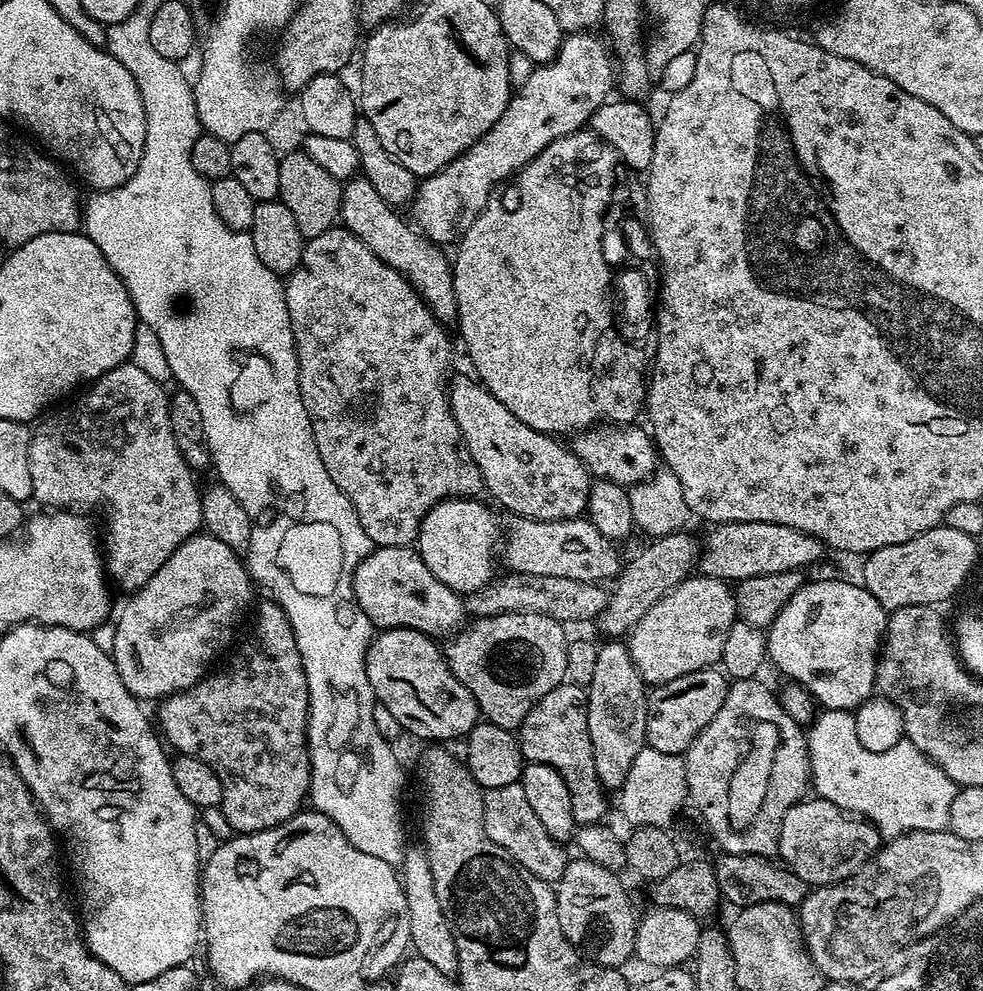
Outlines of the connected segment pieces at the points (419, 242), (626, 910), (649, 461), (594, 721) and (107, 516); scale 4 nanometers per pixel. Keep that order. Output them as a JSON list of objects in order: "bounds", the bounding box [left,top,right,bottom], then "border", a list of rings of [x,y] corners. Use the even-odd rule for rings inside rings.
[{"bounds":[339,174,458,326],"border":[[[362,174],[351,176],[343,181],[340,189],[339,223],[353,232],[360,241],[371,250],[386,266],[398,270],[410,282],[410,286],[426,302],[434,318],[445,326],[456,324],[458,302],[454,294],[454,278],[452,277],[452,260],[441,245],[428,239],[423,232],[417,230],[407,219],[399,216],[393,205],[387,204],[370,186],[370,182]]]},{"bounds":[554,858,638,968],"border":[[[583,858],[569,859],[562,878],[556,881],[554,891],[558,906],[558,922],[562,925],[562,934],[573,946],[580,949],[587,959],[601,964],[604,968],[620,968],[629,959],[633,959],[636,950],[636,925],[638,912],[632,909],[632,900],[619,880],[617,873],[606,866],[598,866],[598,862]]]},{"bounds":[570,422,658,486],"border":[[[604,422],[575,433],[571,437],[570,447],[574,455],[590,469],[593,477],[625,486],[640,484],[657,471],[658,449],[651,431],[647,427],[639,428],[638,425],[636,422],[630,424]]]},{"bounds":[586,639,649,790],"border":[[[609,639],[606,644],[598,647],[598,663],[594,665],[594,678],[586,686],[588,697],[588,713],[586,714],[586,726],[590,734],[590,742],[594,750],[594,768],[598,770],[598,778],[605,790],[619,790],[626,782],[626,774],[630,766],[634,766],[634,758],[646,746],[648,735],[646,734],[646,718],[648,717],[649,689],[644,679],[640,677],[640,671],[627,643],[619,639]]]},{"bounds":[30,362,204,594],"border":[[[129,362],[119,364],[114,370],[110,370],[96,380],[91,381],[80,394],[81,396],[69,408],[64,408],[61,412],[54,413],[53,416],[45,415],[35,425],[37,428],[33,427],[31,429],[30,482],[32,483],[32,500],[35,503],[40,503],[40,506],[48,510],[88,510],[84,508],[90,507],[91,504],[97,504],[100,507],[101,514],[104,515],[104,528],[102,524],[102,555],[106,561],[107,575],[115,587],[117,584],[124,591],[124,594],[131,594],[137,592],[139,588],[144,586],[154,576],[162,566],[162,562],[166,562],[166,558],[182,542],[186,542],[191,536],[197,535],[201,531],[204,523],[202,502],[200,501],[201,489],[199,487],[196,488],[196,480],[192,477],[195,476],[194,470],[186,462],[186,458],[182,458],[182,450],[178,450],[178,442],[174,442],[174,430],[170,430],[169,393],[166,391],[165,385],[154,382],[154,378],[148,377],[143,370],[138,370],[138,366],[134,366]]]}]

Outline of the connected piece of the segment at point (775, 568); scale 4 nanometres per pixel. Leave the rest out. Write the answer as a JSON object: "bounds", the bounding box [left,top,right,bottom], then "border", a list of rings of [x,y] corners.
{"bounds":[698,522,826,582],"border":[[[730,522],[708,528],[708,545],[704,544],[699,553],[698,568],[703,575],[713,576],[725,582],[739,582],[758,574],[778,574],[807,569],[807,564],[816,564],[826,553],[826,545],[816,536],[794,530],[790,526],[770,522]]]}

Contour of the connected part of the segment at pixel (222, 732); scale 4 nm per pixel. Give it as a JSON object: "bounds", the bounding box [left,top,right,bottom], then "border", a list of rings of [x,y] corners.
{"bounds":[158,598,312,834],"border":[[[264,598],[264,601],[260,605],[258,604],[255,605],[255,608],[257,607],[256,621],[252,624],[252,633],[245,638],[244,645],[237,650],[236,660],[230,661],[228,668],[222,669],[217,676],[205,675],[204,679],[199,680],[194,686],[183,688],[182,691],[175,692],[173,696],[165,696],[158,704],[158,708],[160,708],[158,728],[163,739],[169,745],[172,743],[177,748],[175,751],[179,755],[198,758],[203,764],[210,766],[210,770],[214,770],[214,774],[218,774],[218,778],[222,782],[222,802],[219,808],[230,822],[233,833],[236,834],[261,832],[286,822],[291,816],[301,811],[303,804],[300,803],[303,800],[305,803],[312,786],[312,763],[308,753],[308,683],[306,682],[306,670],[302,666],[302,654],[298,654],[298,642],[294,638],[294,630],[290,626],[287,614],[280,609],[279,604],[271,598]]]}

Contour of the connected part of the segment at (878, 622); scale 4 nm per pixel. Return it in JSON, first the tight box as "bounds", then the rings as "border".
{"bounds":[767,579,889,709],"border":[[[809,579],[782,606],[778,618],[767,629],[768,660],[776,663],[788,675],[787,679],[808,689],[813,699],[825,709],[859,709],[865,700],[873,699],[877,691],[876,661],[880,654],[884,633],[888,630],[889,609],[883,608],[863,586],[848,580]]]}

